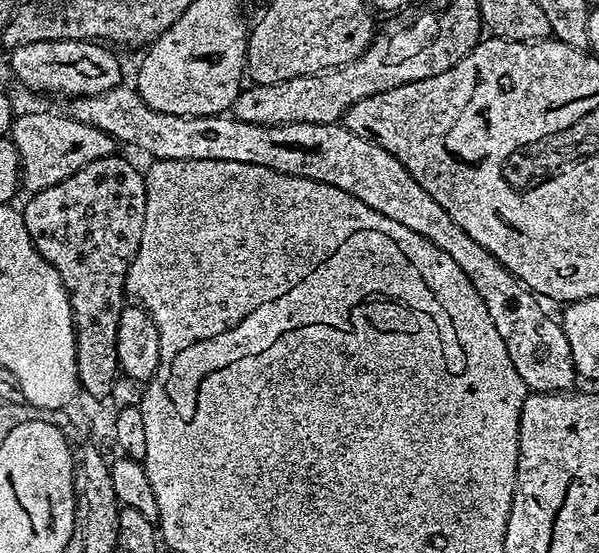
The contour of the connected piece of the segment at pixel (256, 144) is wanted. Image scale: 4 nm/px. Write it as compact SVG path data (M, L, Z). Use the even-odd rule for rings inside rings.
M118 86L90 96L74 96L68 101L68 115L83 122L87 126L95 126L122 145L130 144L141 152L146 152L153 160L218 160L219 162L247 162L255 166L267 166L271 170L279 170L279 174L291 174L299 178L311 178L315 182L327 182L327 186L335 186L363 202L363 206L371 206L379 214L399 222L399 226L407 226L407 230L415 230L423 238L427 238L439 250L451 254L455 258L455 266L467 274L471 286L475 286L475 294L483 298L483 306L491 314L491 322L495 322L495 330L499 330L499 338L503 338L503 346L507 346L507 354L511 354L511 362L519 378L523 378L526 389L534 392L568 392L574 387L573 380L578 379L577 371L571 358L571 346L567 346L567 334L560 323L545 313L546 305L534 293L530 292L520 280L516 280L491 253L483 250L467 230L463 230L411 178L411 174L383 146L371 142L367 138L359 138L359 134L351 134L344 123L320 124L319 122L291 122L290 124L256 124L243 122L232 114L219 116L176 116L163 114L159 110L151 110L143 102L136 87Z

